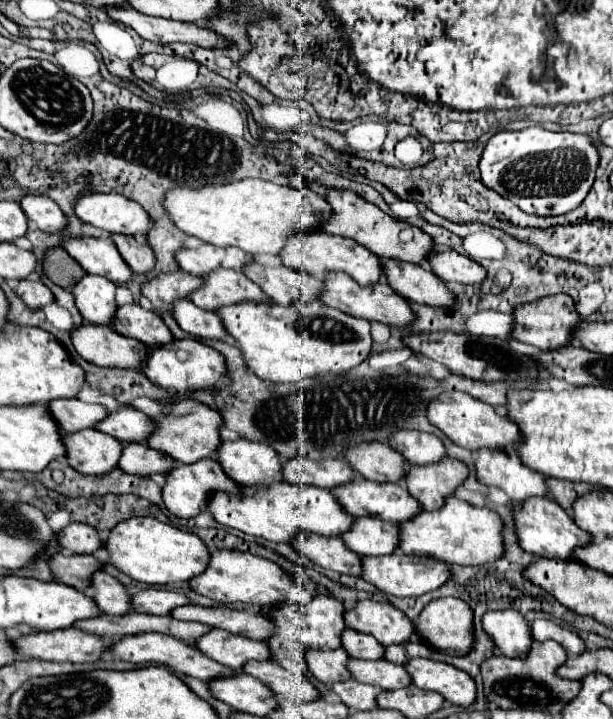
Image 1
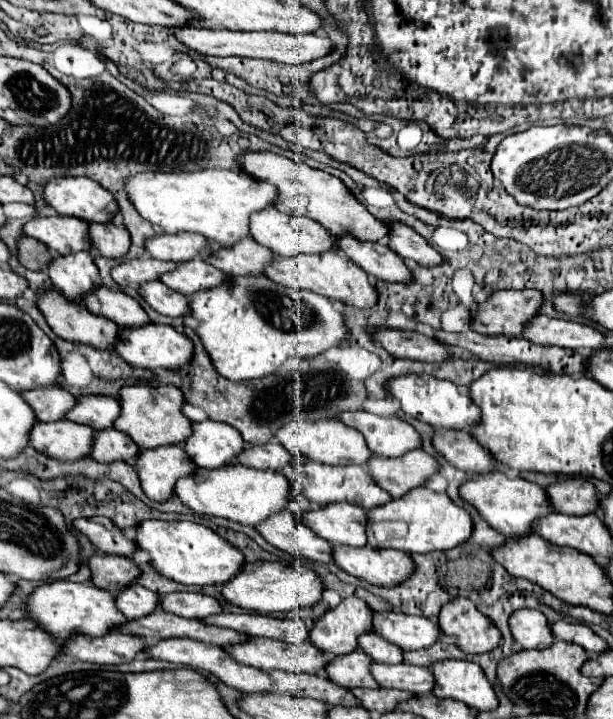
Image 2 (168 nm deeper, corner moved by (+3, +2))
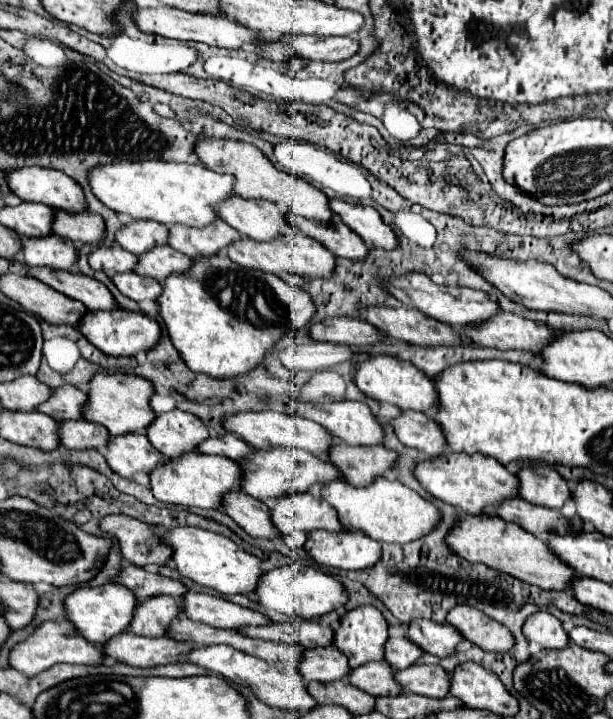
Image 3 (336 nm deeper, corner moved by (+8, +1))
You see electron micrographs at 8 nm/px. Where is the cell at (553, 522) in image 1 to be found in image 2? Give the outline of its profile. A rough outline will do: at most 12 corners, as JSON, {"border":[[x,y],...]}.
{"border":[[504,471],[458,495],[506,539],[552,511],[546,491]]}

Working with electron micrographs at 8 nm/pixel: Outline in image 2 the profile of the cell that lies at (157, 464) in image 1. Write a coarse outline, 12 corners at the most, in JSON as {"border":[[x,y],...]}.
{"border":[[118,429],[96,431],[90,457],[130,461],[138,445]]}

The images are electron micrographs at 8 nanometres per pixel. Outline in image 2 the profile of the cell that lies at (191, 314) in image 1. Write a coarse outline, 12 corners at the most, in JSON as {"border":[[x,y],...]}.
{"border":[[160,281],[140,287],[144,301],[162,315],[186,317],[188,297]]}

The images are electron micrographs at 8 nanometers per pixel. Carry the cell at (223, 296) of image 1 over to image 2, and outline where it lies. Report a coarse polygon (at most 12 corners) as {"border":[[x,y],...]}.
{"border":[[202,259],[176,265],[160,281],[182,295],[224,285],[228,275]]}

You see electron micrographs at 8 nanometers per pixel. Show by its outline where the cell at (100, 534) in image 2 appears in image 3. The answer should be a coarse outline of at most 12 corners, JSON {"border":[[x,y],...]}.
{"border":[[111,514],[99,528],[135,566],[161,566],[169,548],[153,526]]}

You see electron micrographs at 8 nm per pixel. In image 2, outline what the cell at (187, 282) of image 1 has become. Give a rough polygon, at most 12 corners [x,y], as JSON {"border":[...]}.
{"border":[[152,257],[126,259],[110,269],[118,285],[138,287],[176,265]]}

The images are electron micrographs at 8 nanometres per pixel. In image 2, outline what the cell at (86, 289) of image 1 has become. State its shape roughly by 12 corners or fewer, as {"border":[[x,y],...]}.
{"border":[[88,251],[58,255],[48,277],[68,299],[82,301],[96,287]]}

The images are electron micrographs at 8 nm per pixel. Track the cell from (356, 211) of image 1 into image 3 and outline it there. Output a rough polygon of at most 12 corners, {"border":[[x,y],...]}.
{"border":[[203,140],[197,156],[237,178],[241,198],[331,224],[329,198],[253,144]]}

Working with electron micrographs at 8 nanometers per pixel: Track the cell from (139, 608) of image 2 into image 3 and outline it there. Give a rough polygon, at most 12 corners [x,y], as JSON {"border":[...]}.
{"border":[[157,594],[137,604],[129,630],[163,636],[181,608]]}

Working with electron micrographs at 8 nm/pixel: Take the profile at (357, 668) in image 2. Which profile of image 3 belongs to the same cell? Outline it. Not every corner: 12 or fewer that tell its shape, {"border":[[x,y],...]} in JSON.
{"border":[[387,662],[349,672],[349,684],[371,696],[397,696]]}

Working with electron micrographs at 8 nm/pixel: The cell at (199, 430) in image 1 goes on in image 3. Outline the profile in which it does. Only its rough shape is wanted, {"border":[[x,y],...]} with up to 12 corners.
{"border":[[97,374],[85,420],[113,436],[155,422],[147,378]]}

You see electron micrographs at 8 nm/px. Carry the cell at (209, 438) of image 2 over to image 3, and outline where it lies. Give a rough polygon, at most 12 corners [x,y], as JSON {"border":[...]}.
{"border":[[189,412],[157,414],[147,434],[161,454],[177,460],[209,438]]}

